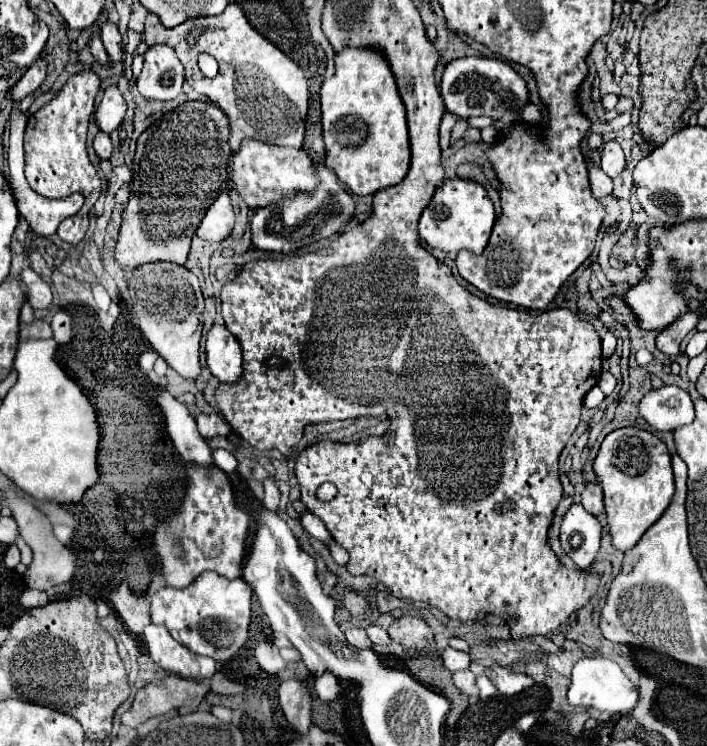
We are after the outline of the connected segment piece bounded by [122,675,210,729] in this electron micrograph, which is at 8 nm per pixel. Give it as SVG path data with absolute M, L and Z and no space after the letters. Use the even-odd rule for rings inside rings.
M166 675L164 679L152 681L146 687L138 689L130 711L122 715L122 723L136 729L140 723L146 723L148 719L164 715L172 709L196 709L208 691L210 689L204 683L196 683L178 675Z

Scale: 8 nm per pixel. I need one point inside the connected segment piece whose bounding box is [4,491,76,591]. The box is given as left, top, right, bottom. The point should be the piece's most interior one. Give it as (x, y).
(53, 563)

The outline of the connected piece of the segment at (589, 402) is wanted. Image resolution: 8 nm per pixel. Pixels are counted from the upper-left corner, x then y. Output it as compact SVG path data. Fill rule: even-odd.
M594 385L594 387L586 393L586 397L584 397L584 405L586 405L586 407L600 407L602 401L604 401L604 393L602 393L602 389L600 389L598 385Z

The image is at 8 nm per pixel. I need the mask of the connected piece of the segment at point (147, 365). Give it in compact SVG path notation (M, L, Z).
M153 349L146 350L138 359L139 367L146 373L153 369L154 363L158 357L158 354Z

